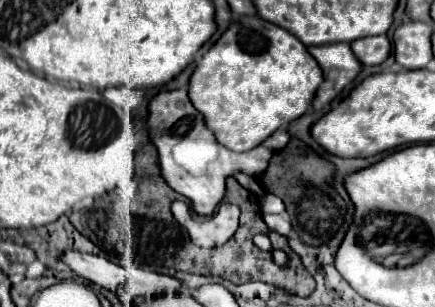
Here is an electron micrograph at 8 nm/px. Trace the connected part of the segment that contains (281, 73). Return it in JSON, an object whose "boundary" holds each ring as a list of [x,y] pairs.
{"boundary":[[[253,16],[235,22],[203,56],[191,76],[189,98],[225,148],[247,152],[263,144],[279,126],[303,116],[321,82],[323,72],[299,38]]]}

